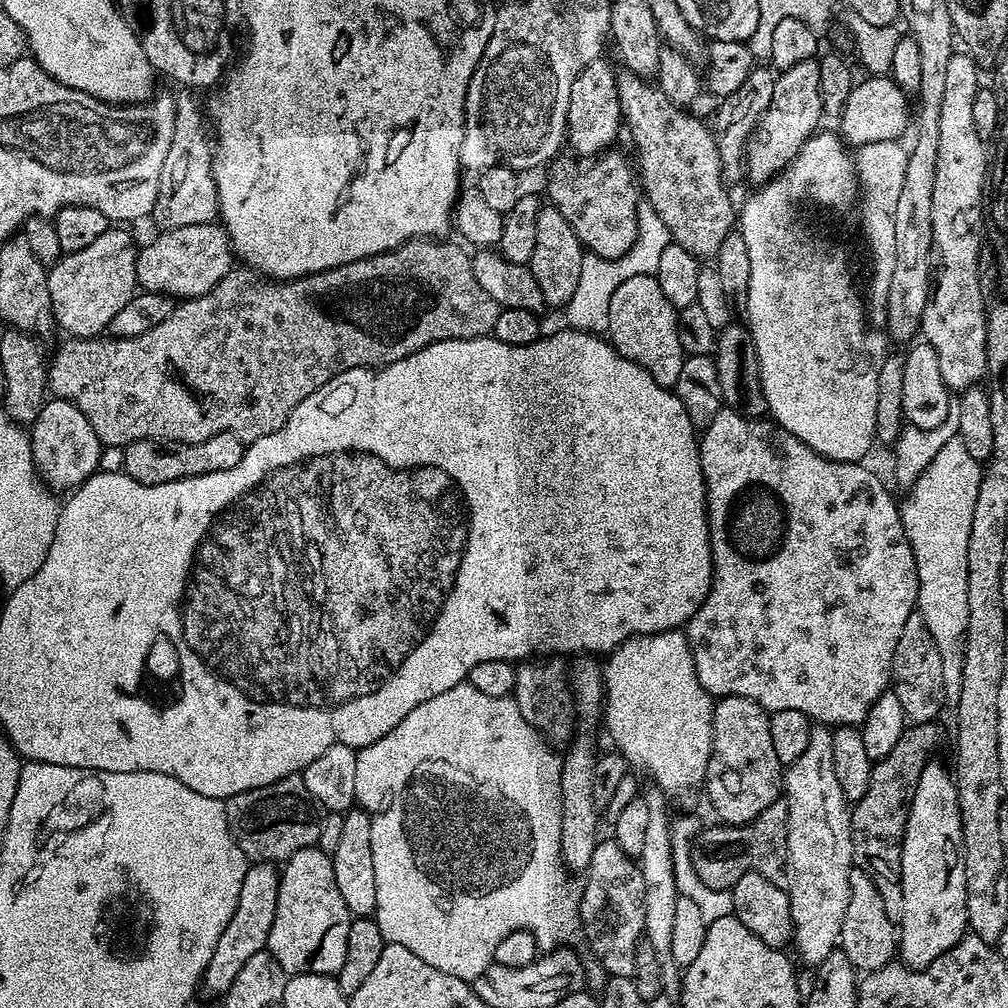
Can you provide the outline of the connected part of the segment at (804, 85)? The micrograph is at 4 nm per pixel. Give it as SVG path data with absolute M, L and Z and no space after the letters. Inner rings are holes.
M813 58L783 69L777 75L774 98L770 98L770 106L766 114L762 114L744 150L744 175L747 183L752 183L752 186L767 184L769 180L776 179L795 158L798 150L802 150L804 143L821 127L824 107L822 94L818 90L819 65L819 59Z

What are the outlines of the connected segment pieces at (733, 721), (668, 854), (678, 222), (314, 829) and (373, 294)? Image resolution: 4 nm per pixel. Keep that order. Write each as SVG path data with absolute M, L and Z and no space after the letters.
M721 696L712 709L712 753L704 775L703 787L708 788L708 800L725 824L751 824L761 819L764 811L782 792L782 766L774 754L774 738L770 738L769 713L758 702L745 696Z
M652 786L648 793L643 793L642 799L646 802L649 821L646 829L642 854L638 857L638 865L642 879L645 882L645 928L643 935L654 946L654 954L658 954L660 973L662 974L661 993L666 997L679 997L682 983L682 969L674 962L674 956L670 954L670 937L674 931L674 905L681 896L678 886L675 885L674 854L671 848L672 820L668 816L668 800L661 789Z
M624 70L617 75L616 85L622 124L633 134L634 160L638 165L638 184L643 199L666 224L675 244L682 246L697 261L711 261L718 254L718 246L722 246L722 238L734 228L734 208L732 212L732 200L722 178L713 129L709 125L707 128L698 117L691 116L691 111L672 102L651 79Z
M303 775L287 776L270 786L262 786L254 790L246 790L242 794L234 794L228 797L224 809L232 836L249 861L283 862L298 850L311 848L318 842L322 809L310 794L310 790L306 790Z
M421 238L419 240L408 240L402 246L392 248L389 252L383 252L377 256L367 256L364 260L356 260L352 264L343 264L337 268L331 268L325 272L315 272L309 276L299 276L296 280L275 281L271 278L265 278L259 272L247 267L240 266L235 270L228 272L226 278L222 278L222 282L218 282L218 286L214 286L214 290L210 290L201 296L195 296L189 300L180 300L175 305L170 314L170 318L166 318L163 322L158 322L158 326L154 326L150 330L146 330L146 334L141 336L121 336L119 338L93 338L91 340L81 340L79 338L65 339L65 344L56 352L56 357L51 357L50 363L47 365L48 382L46 385L47 391L51 393L57 400L71 400L72 403L78 406L78 410L82 410L82 414L86 414L86 422L90 422L90 426L94 426L94 434L98 434L101 445L113 444L119 448L123 448L125 444L133 444L135 440L154 440L157 442L175 442L177 444L193 444L194 442L206 442L206 438L214 438L214 434L222 434L223 432L233 432L239 440L251 442L262 438L266 434L274 434L274 430L278 430L285 422L288 421L288 416L296 409L300 403L306 398L310 398L310 394L314 394L322 386L326 386L332 380L335 380L338 374L342 374L351 368L375 368L377 370L384 367L385 364L393 364L399 360L404 360L410 354L414 354L418 350L422 350L431 344L437 344L439 340L473 340L479 336L487 336L494 330L494 322L498 322L498 314L501 307L498 302L494 302L494 298L490 298L490 294L486 294L486 290L482 290L482 286L478 286L477 280L474 278L474 270L472 269L472 256L469 253L464 253L465 249L459 243L456 244L440 244L436 238Z

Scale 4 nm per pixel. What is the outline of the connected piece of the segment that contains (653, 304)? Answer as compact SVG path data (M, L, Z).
M640 274L627 279L610 298L607 339L618 354L646 369L663 388L675 389L685 357L682 342L678 342L677 311L670 298L662 294L655 275Z

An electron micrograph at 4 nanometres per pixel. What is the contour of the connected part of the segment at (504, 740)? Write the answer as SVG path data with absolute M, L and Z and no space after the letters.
M467 682L437 694L422 706L414 706L394 730L370 746L359 749L354 766L354 790L356 804L370 814L370 850L374 850L374 882L378 882L378 902L374 919L378 930L382 930L385 941L406 946L418 954L422 962L430 962L434 970L450 974L454 978L472 981L492 963L494 946L514 930L525 928L534 934L534 942L540 950L551 950L567 945L581 931L580 897L578 888L568 881L569 869L560 857L560 835L562 834L562 802L560 801L561 757L557 749L540 735L518 710L512 696L492 698L474 690Z

